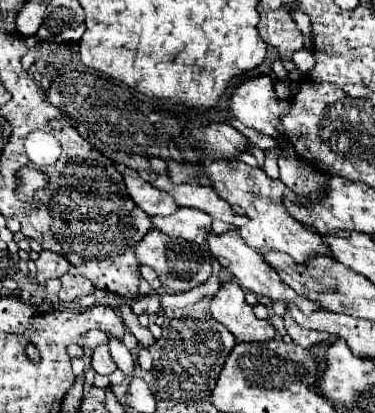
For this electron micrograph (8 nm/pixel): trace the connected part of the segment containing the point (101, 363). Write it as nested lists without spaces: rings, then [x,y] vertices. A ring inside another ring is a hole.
[[[98,345],[94,347],[94,353],[92,353],[92,369],[98,373],[98,375],[110,375],[112,371],[116,371],[116,365],[110,357],[110,351],[108,351],[108,345]]]

